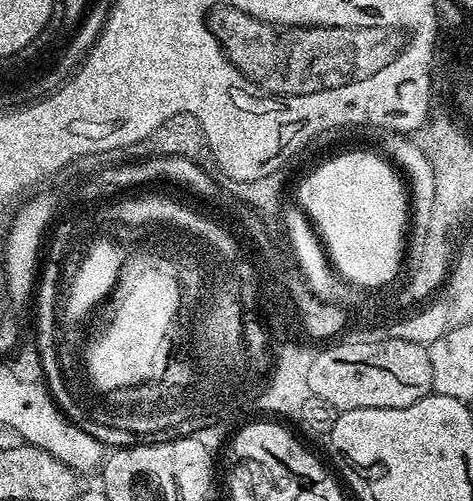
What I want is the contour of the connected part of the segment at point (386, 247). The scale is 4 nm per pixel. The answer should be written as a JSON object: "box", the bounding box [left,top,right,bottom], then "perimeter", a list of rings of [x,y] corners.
{"box":[298,151,410,289],"perimeter":[[[348,151],[326,160],[301,181],[298,202],[315,224],[331,264],[341,279],[362,287],[383,289],[396,274],[401,274],[410,228],[410,191],[401,172],[383,154]]]}

